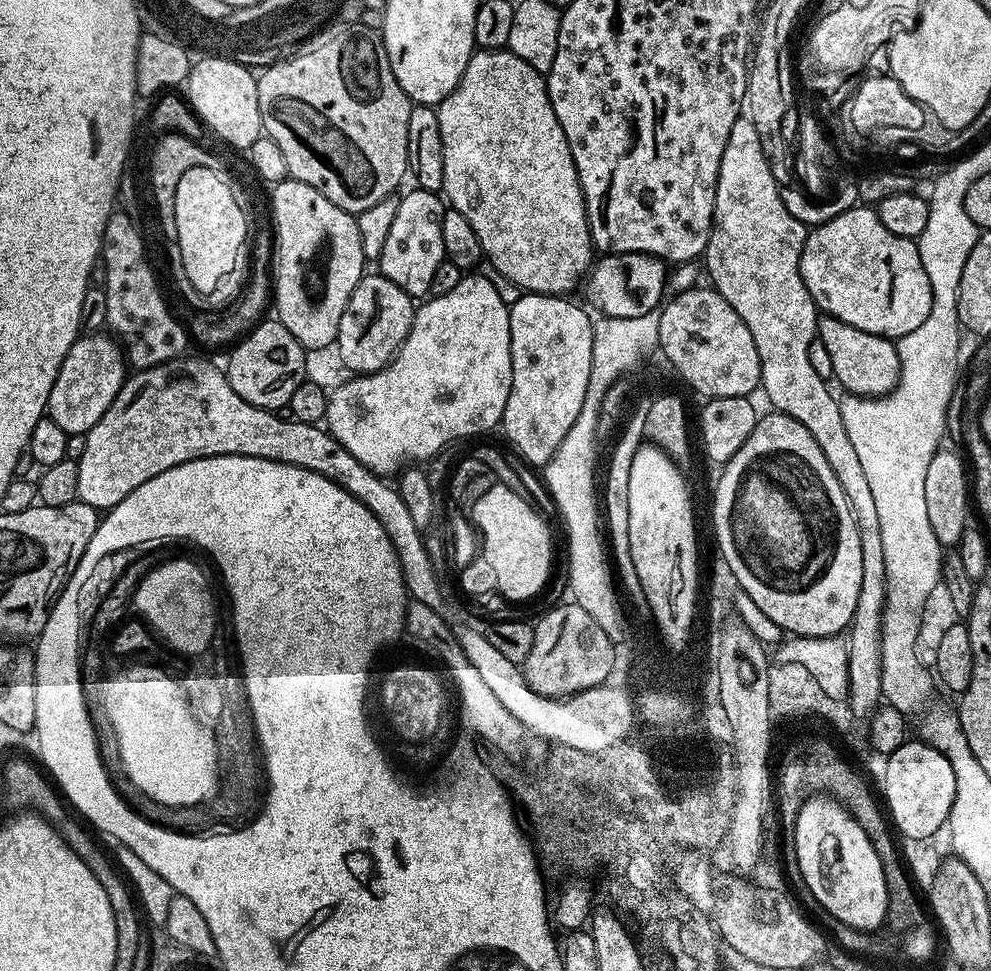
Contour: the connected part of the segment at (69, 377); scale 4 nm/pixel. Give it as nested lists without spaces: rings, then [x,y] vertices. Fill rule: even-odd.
[[[81,335],[70,346],[66,358],[62,358],[62,366],[58,370],[58,378],[54,378],[54,386],[50,390],[46,415],[54,422],[58,422],[58,426],[62,426],[62,430],[66,430],[68,435],[88,433],[94,426],[94,422],[98,422],[98,418],[102,418],[102,414],[106,414],[106,410],[110,410],[110,402],[114,402],[118,390],[124,385],[126,379],[124,368],[126,369],[124,349],[111,335]]]

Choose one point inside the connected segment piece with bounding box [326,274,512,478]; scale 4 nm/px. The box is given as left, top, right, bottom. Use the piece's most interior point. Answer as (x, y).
(451, 377)

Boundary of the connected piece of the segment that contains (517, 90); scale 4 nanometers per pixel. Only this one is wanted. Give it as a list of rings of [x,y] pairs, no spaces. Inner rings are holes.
[[[507,48],[476,50],[473,51],[458,86],[438,105],[436,113],[438,114],[438,126],[442,130],[442,174],[444,175],[442,192],[447,203],[456,208],[458,214],[463,214],[466,222],[470,222],[474,234],[478,234],[478,242],[482,242],[484,260],[492,263],[510,282],[516,284],[524,292],[540,292],[543,296],[567,297],[572,294],[568,292],[574,291],[575,288],[577,291],[582,277],[594,263],[594,245],[588,229],[588,215],[584,205],[584,195],[580,189],[578,170],[574,166],[574,158],[570,154],[570,142],[566,142],[562,122],[558,122],[558,114],[554,114],[554,106],[548,97],[547,79],[540,71],[534,70],[533,64],[522,62],[518,54],[509,52]]]

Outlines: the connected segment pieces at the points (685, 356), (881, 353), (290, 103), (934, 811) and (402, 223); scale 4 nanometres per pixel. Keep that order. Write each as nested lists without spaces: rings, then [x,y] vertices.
[[[711,286],[688,288],[685,292],[675,293],[671,299],[659,309],[658,345],[665,351],[671,371],[677,372],[704,398],[748,397],[757,391],[760,388],[758,346],[754,346],[754,338],[750,338],[750,330],[746,330],[746,322],[738,318],[734,306],[730,306],[730,302],[726,302],[726,298]]]
[[[827,314],[817,319],[816,334],[830,353],[835,383],[840,383],[845,393],[861,398],[883,398],[896,390],[900,381],[900,359],[896,345],[889,337],[866,334],[866,330],[858,330],[858,326],[850,326]]]
[[[344,30],[340,38],[331,39],[325,47],[317,51],[311,51],[310,54],[300,52],[290,57],[289,60],[280,60],[277,64],[270,65],[264,73],[259,73],[256,85],[258,86],[258,110],[263,131],[270,138],[274,138],[274,142],[278,142],[282,155],[286,157],[288,175],[291,179],[306,182],[306,186],[314,186],[314,190],[318,190],[318,194],[330,198],[330,202],[334,202],[334,206],[353,214],[370,210],[370,206],[393,195],[397,191],[395,188],[403,182],[404,176],[406,180],[410,172],[408,127],[410,126],[410,110],[414,105],[402,90],[402,86],[398,86],[398,78],[394,78],[394,70],[390,70],[390,58],[386,54],[386,46],[379,35],[367,30]]]
[[[919,738],[909,739],[898,750],[891,752],[884,763],[884,800],[887,815],[891,823],[905,836],[908,842],[924,842],[927,836],[932,836],[936,831],[943,829],[948,822],[950,806],[954,806],[954,770],[950,770],[950,762],[942,758],[938,750],[925,744]]]
[[[419,186],[413,189],[413,192],[399,197],[398,214],[394,214],[394,223],[390,226],[386,246],[382,246],[378,272],[394,282],[395,286],[408,292],[411,297],[424,298],[430,293],[434,270],[438,270],[440,263],[445,260],[442,246],[442,218],[446,204],[437,193],[428,192]]]

